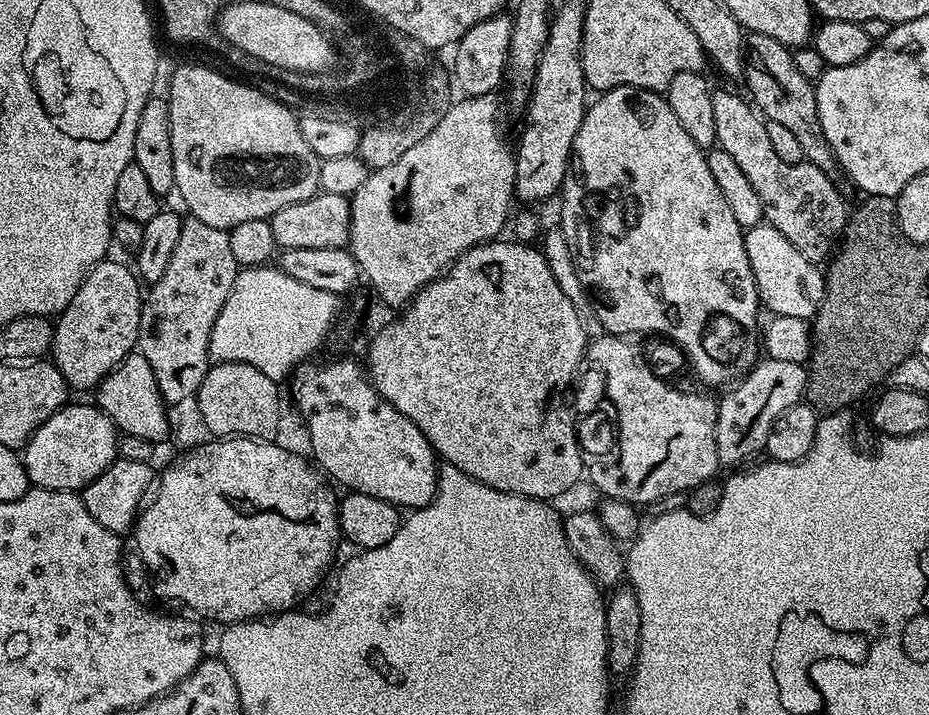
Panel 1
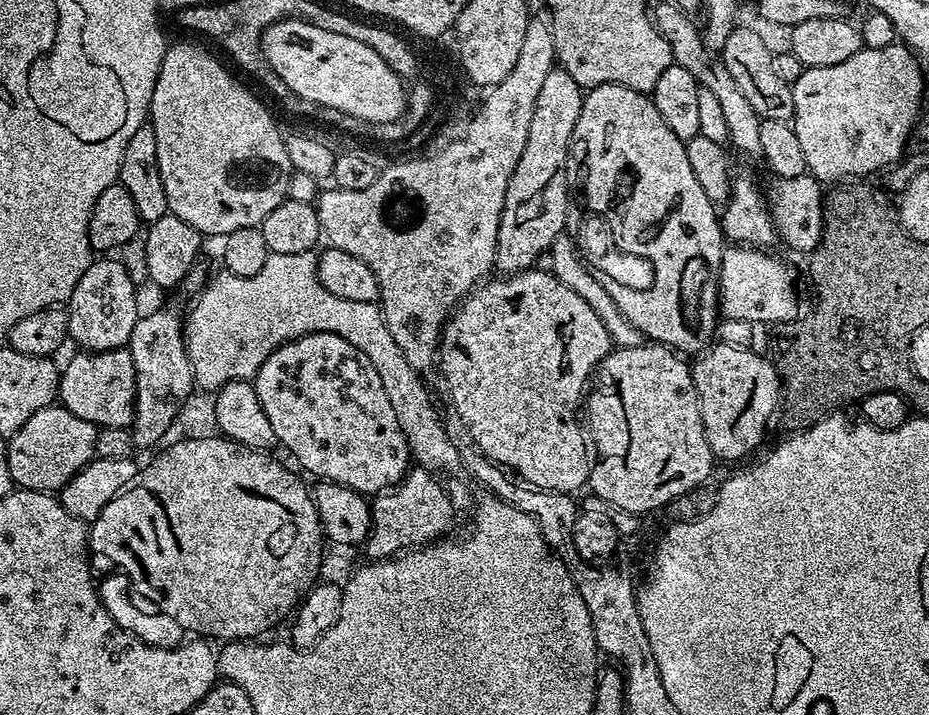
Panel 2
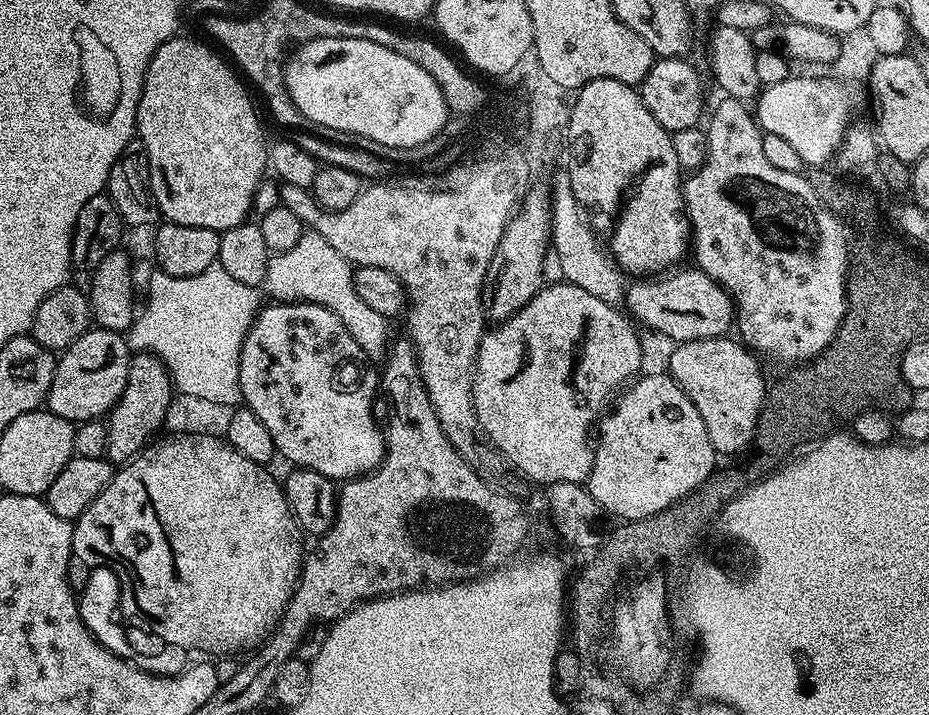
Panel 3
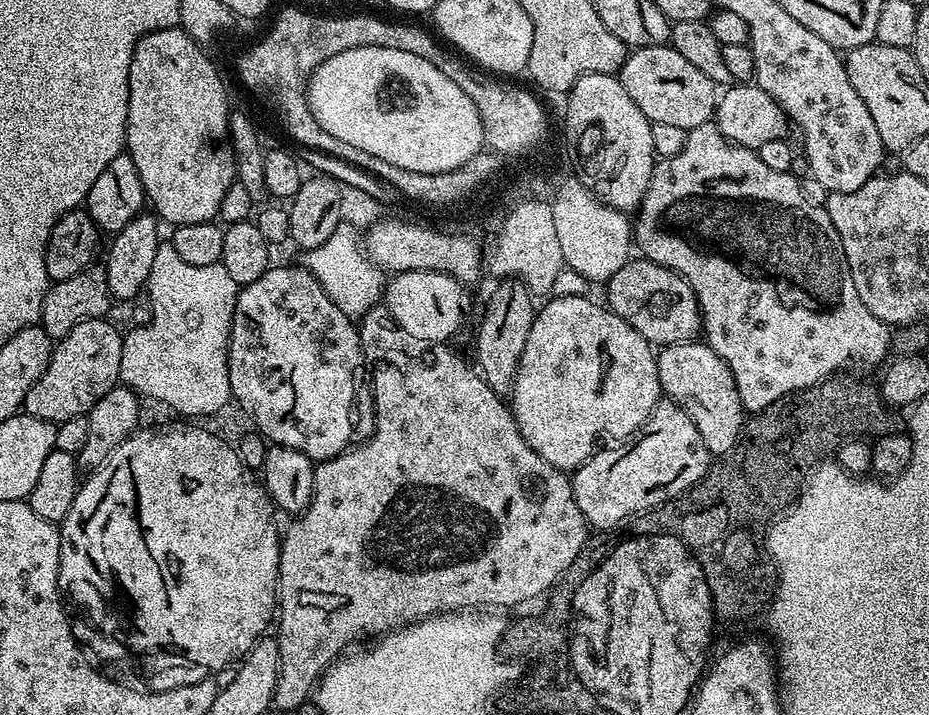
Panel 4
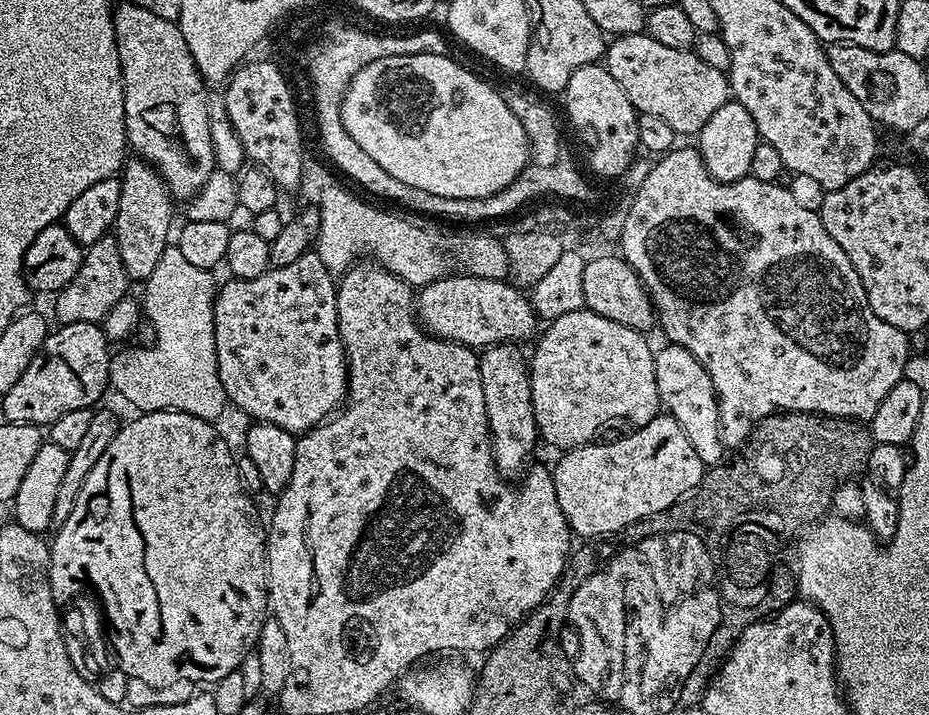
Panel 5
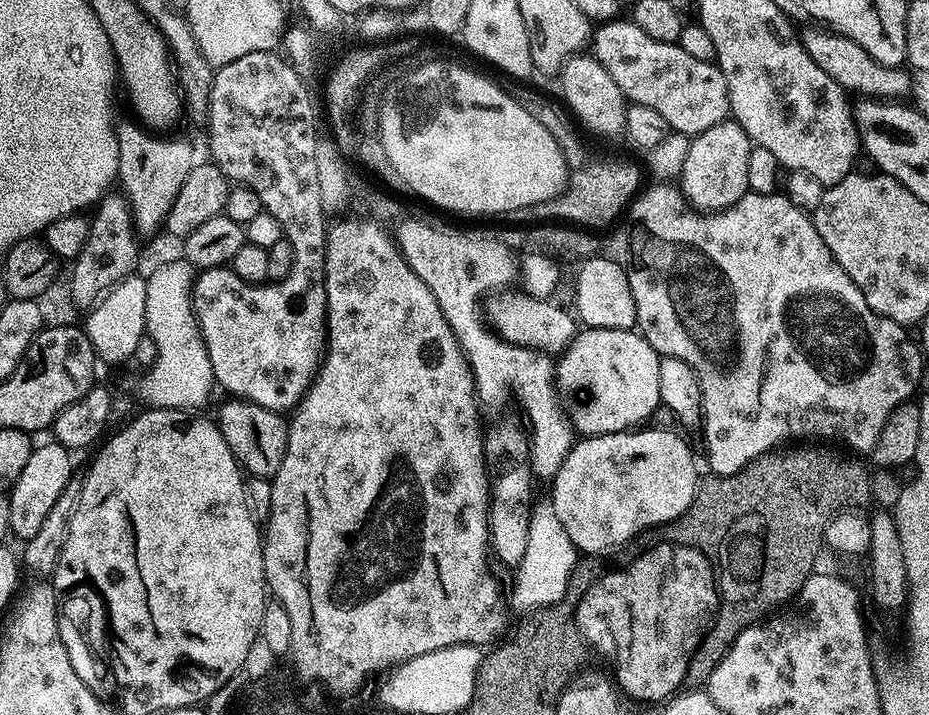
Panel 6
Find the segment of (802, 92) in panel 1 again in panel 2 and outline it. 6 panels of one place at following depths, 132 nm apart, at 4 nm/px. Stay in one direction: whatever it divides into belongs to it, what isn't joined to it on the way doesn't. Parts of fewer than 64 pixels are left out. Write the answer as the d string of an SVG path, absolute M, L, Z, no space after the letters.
M737 26L726 38L722 49L722 59L726 70L738 82L738 90L746 94L750 106L754 106L757 114L766 120L787 120L794 117L794 94L791 84L782 82L781 76L774 70L772 57L773 49L768 49L768 44L752 28Z

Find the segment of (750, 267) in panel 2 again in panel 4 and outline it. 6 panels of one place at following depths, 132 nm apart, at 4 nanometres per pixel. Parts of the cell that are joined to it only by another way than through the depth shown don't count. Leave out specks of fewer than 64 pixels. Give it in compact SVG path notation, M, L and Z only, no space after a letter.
M643 258L629 259L628 263L622 266L622 270L618 270L618 274L607 280L606 288L608 288L607 307L611 308L614 314L618 314L618 318L634 326L634 330L638 330L638 334L642 334L642 338L646 338L653 346L686 344L695 341L701 335L700 307L694 290L677 272L664 264L656 264Z

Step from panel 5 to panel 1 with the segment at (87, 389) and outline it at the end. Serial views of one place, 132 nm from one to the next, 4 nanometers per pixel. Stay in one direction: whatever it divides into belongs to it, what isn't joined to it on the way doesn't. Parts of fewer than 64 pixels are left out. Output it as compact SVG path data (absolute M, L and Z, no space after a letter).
M133 350L124 357L124 361L113 368L103 382L95 389L95 403L105 412L125 436L146 438L153 442L169 435L168 410L162 394L158 390L158 378L150 370L150 362L138 350Z

